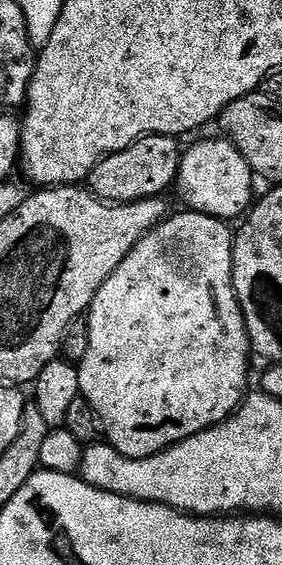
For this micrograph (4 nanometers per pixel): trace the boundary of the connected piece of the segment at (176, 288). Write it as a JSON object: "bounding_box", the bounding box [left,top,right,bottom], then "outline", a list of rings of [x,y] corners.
{"bounding_box":[77,209,252,459],"outline":[[[182,209],[179,215],[173,215],[163,219],[136,244],[132,253],[128,253],[128,257],[120,261],[112,277],[108,277],[108,281],[104,281],[104,285],[96,293],[86,319],[88,353],[84,353],[81,363],[77,364],[81,398],[86,399],[92,409],[96,409],[105,442],[129,459],[152,457],[188,437],[199,435],[204,429],[227,419],[248,394],[246,374],[250,371],[252,352],[246,332],[246,318],[242,316],[242,307],[234,292],[234,235],[226,228],[229,226],[223,220],[201,215],[199,211]]]}

